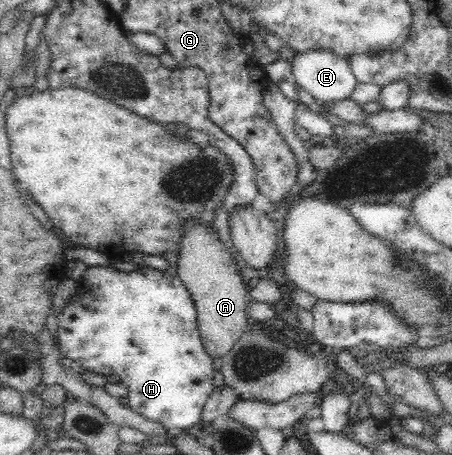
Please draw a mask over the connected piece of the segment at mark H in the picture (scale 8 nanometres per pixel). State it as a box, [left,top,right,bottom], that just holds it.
[57,266,216,432]

